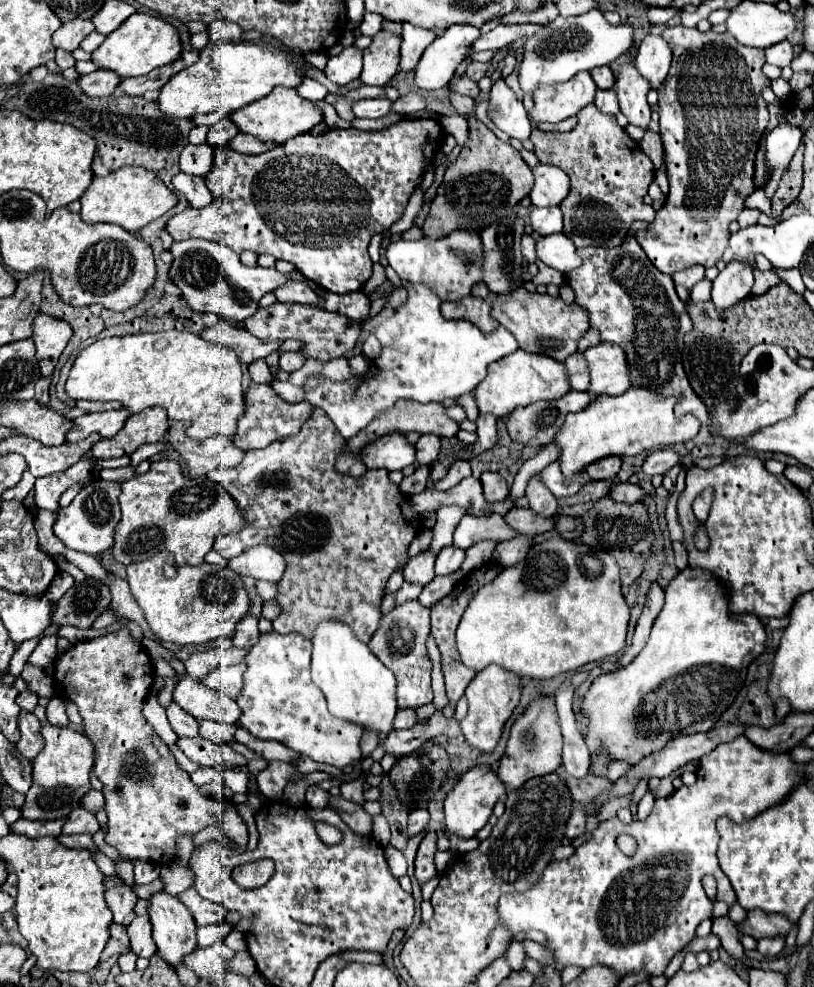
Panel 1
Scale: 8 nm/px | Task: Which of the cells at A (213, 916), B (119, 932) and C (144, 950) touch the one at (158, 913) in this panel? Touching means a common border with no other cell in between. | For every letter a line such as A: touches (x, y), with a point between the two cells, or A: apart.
A: touches (188, 910)
B: apart
C: touches (152, 933)

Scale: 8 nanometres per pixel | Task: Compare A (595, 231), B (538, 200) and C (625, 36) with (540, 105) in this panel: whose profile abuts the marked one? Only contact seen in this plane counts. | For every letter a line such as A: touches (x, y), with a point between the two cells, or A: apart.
A: touches (584, 107)
B: apart
C: touches (560, 82)

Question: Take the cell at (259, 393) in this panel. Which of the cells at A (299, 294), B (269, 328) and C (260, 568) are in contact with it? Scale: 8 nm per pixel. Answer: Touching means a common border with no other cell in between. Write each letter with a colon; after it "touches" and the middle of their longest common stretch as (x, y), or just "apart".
A: apart
B: apart
C: apart

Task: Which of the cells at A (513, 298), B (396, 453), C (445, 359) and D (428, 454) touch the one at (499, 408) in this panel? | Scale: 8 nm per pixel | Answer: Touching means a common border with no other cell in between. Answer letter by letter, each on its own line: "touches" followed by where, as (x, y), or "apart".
A: touches (541, 354)
B: apart
C: touches (488, 367)
D: apart

